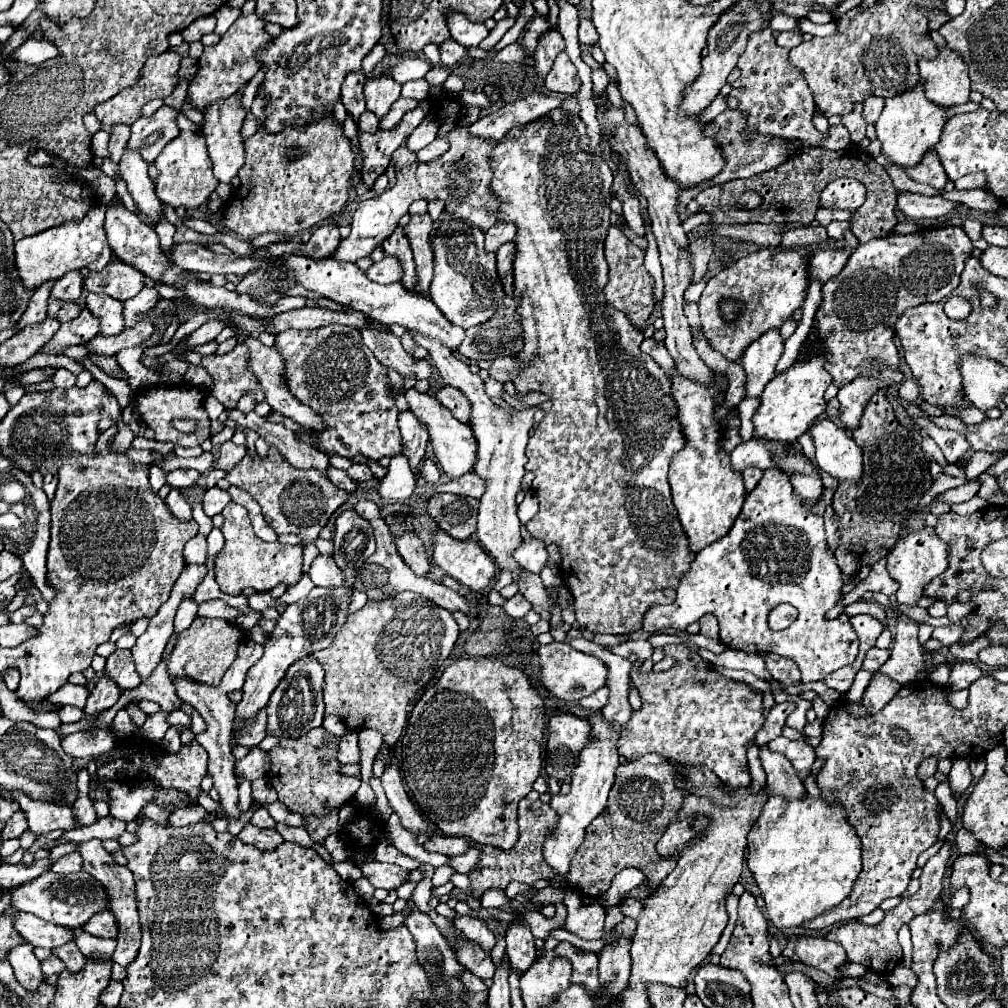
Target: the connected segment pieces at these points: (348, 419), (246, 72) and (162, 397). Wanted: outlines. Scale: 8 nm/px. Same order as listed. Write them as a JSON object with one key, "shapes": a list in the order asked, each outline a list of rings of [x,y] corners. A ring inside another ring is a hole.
{"shapes":[[[[330,324],[324,328],[316,328],[316,330],[286,330],[276,336],[274,346],[284,360],[284,366],[286,366],[284,376],[286,376],[286,384],[290,392],[302,404],[308,404],[310,408],[314,408],[318,416],[322,416],[322,420],[326,420],[326,428],[318,434],[306,428],[302,432],[296,432],[298,440],[314,446],[316,450],[328,456],[338,454],[344,458],[354,458],[360,454],[370,460],[380,460],[384,456],[392,458],[392,456],[402,454],[402,438],[400,438],[398,424],[396,424],[398,408],[392,398],[388,368],[378,364],[374,354],[362,344],[362,334],[358,328]]],[[[256,14],[250,16],[240,16],[228,32],[220,38],[218,44],[205,46],[201,57],[198,60],[198,72],[192,78],[190,84],[190,104],[198,110],[206,110],[212,102],[218,102],[222,98],[230,98],[236,94],[250,78],[258,72],[260,62],[254,58],[254,52],[258,48],[264,48],[272,38],[264,32],[264,20],[258,18]]],[[[148,388],[136,396],[136,404],[138,404],[138,412],[140,412],[142,422],[154,430],[158,442],[174,442],[174,444],[190,448],[190,446],[198,446],[206,438],[210,438],[210,420],[204,410],[204,404],[202,404],[202,392],[198,388],[190,388],[190,392],[184,388]],[[187,417],[196,420],[196,430],[192,432],[192,436],[182,434],[172,426],[174,418]]]]}

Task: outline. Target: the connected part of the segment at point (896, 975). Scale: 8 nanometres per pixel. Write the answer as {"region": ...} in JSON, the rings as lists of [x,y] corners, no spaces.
{"region":[[[902,963],[898,964],[889,976],[887,975],[887,980],[889,980],[892,986],[908,984],[911,988],[914,988],[918,982],[913,971],[905,968]]]}

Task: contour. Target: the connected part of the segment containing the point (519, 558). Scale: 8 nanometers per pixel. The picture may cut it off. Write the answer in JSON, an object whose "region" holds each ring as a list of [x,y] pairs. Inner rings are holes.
{"region":[[[532,538],[532,540],[524,542],[520,548],[514,550],[514,558],[516,558],[516,562],[518,562],[524,570],[538,574],[538,572],[546,566],[546,562],[548,562],[546,544],[542,544],[542,540]]]}

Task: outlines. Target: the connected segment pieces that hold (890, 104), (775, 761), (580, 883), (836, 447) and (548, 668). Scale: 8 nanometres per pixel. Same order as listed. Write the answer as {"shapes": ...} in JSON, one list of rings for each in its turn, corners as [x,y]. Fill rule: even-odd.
{"shapes":[[[[922,84],[900,96],[886,98],[886,106],[876,122],[876,138],[882,142],[882,156],[900,168],[910,168],[910,166],[918,164],[918,160],[922,160],[922,156],[928,150],[934,148],[934,144],[940,140],[940,132],[950,116],[962,114],[962,112],[974,112],[978,108],[980,108],[980,104],[968,102],[968,104],[962,104],[962,106],[956,106],[950,110],[942,110],[936,104],[930,104],[930,100],[926,100]]],[[[760,746],[760,760],[764,766],[764,772],[768,776],[764,792],[768,798],[782,796],[786,800],[800,800],[806,798],[808,792],[804,784],[798,780],[792,764],[786,760],[786,756],[770,752],[768,746]]],[[[646,754],[638,760],[622,764],[610,790],[608,814],[598,816],[590,828],[586,828],[584,842],[576,850],[570,864],[568,884],[584,896],[598,898],[604,890],[608,890],[612,878],[628,866],[642,870],[646,874],[644,882],[652,886],[660,884],[678,862],[678,856],[664,858],[656,852],[656,844],[662,838],[662,832],[666,832],[670,820],[682,812],[686,792],[676,786],[678,778],[680,774],[676,768],[658,754]]],[[[822,420],[812,426],[812,438],[816,444],[816,464],[822,472],[830,474],[838,482],[858,482],[862,478],[862,448],[832,420]]],[[[554,640],[546,646],[538,646],[538,656],[540,656],[540,668],[542,668],[542,684],[556,698],[580,700],[606,684],[606,676],[608,676],[606,664],[602,664],[602,660],[598,660],[596,656],[578,652],[570,644],[562,644]]]]}

